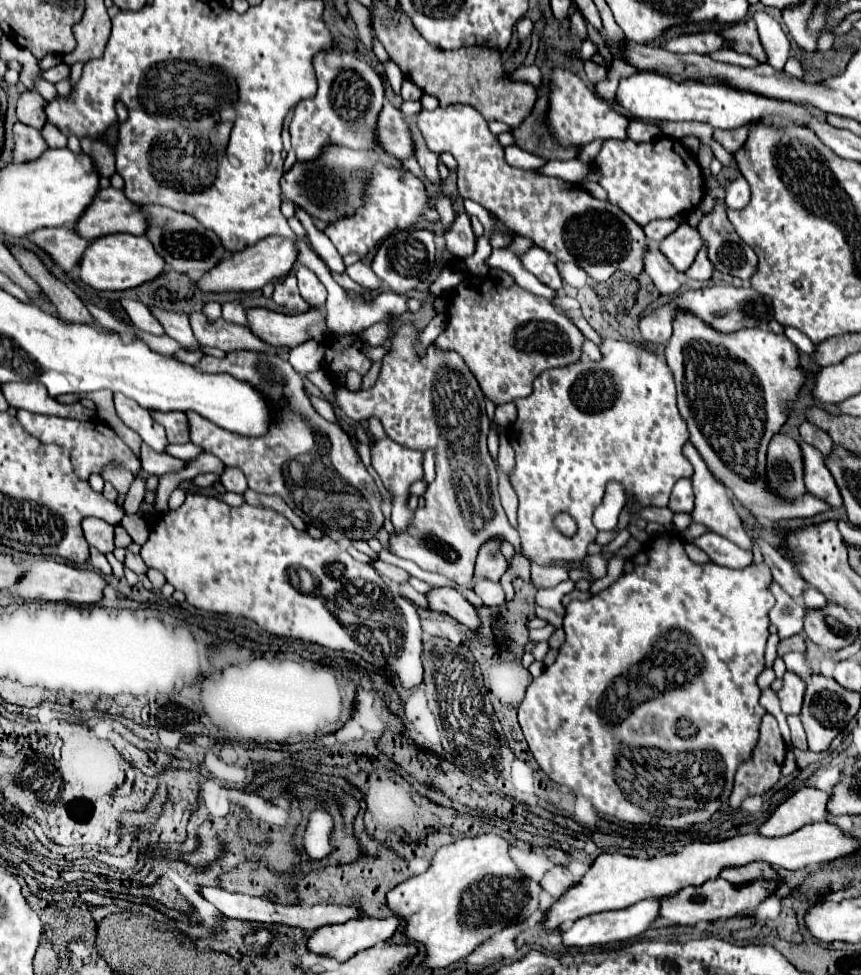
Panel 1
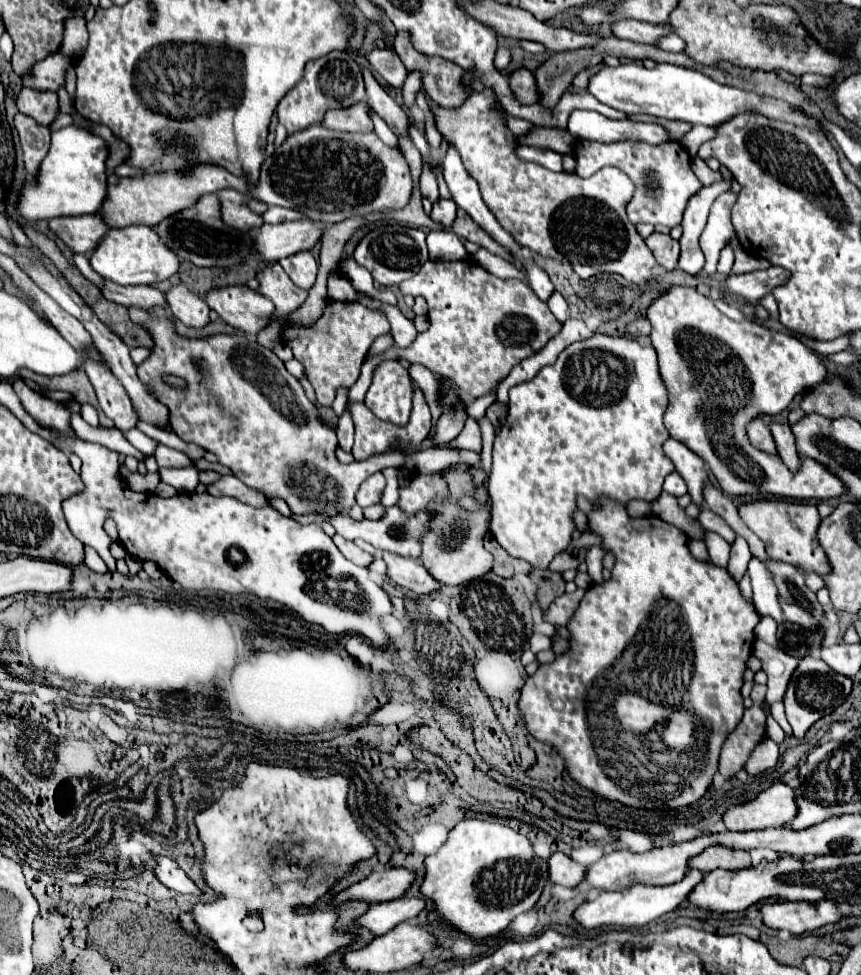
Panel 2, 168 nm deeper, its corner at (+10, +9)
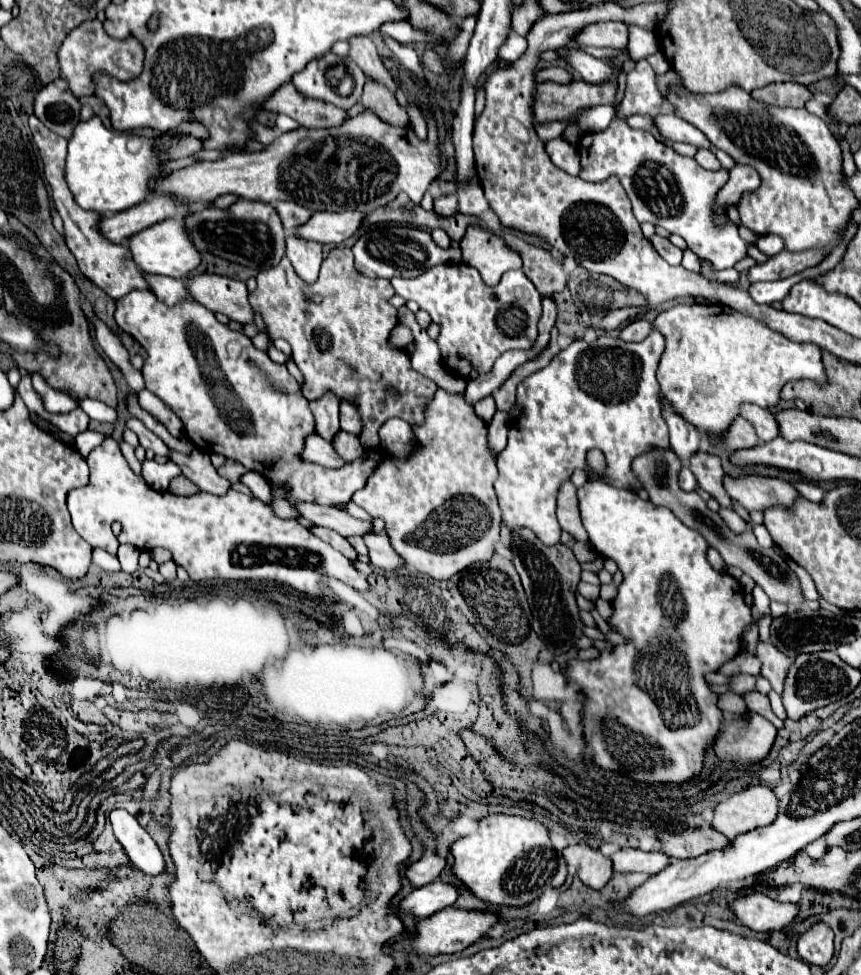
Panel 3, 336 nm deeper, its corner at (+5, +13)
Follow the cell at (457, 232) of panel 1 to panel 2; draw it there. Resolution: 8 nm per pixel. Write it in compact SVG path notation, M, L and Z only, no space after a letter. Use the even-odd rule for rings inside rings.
M439 199L433 203L431 217L433 217L433 221L439 221L445 227L449 227L455 221L455 211L457 211L457 205L451 199Z

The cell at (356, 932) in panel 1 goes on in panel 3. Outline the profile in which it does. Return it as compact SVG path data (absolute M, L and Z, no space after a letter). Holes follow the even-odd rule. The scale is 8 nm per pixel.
M428 883L424 887L414 889L408 897L398 903L402 913L410 913L414 917L430 917L432 913L450 907L458 897L458 891L446 883Z

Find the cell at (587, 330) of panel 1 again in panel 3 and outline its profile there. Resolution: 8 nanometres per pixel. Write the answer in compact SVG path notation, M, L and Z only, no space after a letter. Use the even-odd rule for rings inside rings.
M468 227L466 237L460 241L460 249L462 261L476 267L486 285L496 285L506 271L522 267L516 251L508 249L500 237L480 227Z

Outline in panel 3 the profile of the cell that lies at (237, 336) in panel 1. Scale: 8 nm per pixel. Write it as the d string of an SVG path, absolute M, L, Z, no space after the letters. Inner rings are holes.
M144 275L144 279L150 283L152 293L156 293L156 297L170 307L188 299L188 289L180 279L162 277L162 275Z

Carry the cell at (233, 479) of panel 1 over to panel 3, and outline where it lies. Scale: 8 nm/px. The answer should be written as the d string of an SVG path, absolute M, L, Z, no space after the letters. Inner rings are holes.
M86 398L81 400L79 406L92 420L104 423L114 423L118 418L115 409L108 407L106 404L96 399Z

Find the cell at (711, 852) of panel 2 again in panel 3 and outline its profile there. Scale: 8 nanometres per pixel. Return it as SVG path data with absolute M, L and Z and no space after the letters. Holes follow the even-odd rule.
M686 829L684 833L678 835L660 833L660 839L662 839L660 851L676 859L690 859L690 857L694 859L700 857L702 853L730 845L730 839L722 837L722 833L714 829Z

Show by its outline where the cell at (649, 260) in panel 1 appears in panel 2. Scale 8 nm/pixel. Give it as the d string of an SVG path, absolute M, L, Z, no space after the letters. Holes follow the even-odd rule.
M673 287L673 289L669 289L667 295L659 297L659 299L647 309L647 319L649 319L651 327L653 327L649 337L651 337L651 343L653 343L653 347L655 347L655 351L657 351L659 375L661 375L661 379L663 379L663 383L665 383L667 393L669 393L669 407L667 407L667 411L665 411L665 427L667 427L667 431L669 431L669 435L671 435L673 439L685 443L691 451L695 451L697 455L703 457L703 461L709 465L711 473L715 475L719 487L721 487L727 495L775 495L775 497L785 497L785 499L831 499L831 497L839 497L841 493L845 493L845 483L843 483L837 475L833 475L825 465L821 465L819 461L813 461L813 459L801 455L801 461L799 461L799 467L801 467L801 469L797 469L797 471L793 473L793 471L789 471L789 469L785 467L785 463L781 461L781 457L769 455L769 453L761 453L759 449L753 449L753 447L749 445L749 441L745 441L745 425L747 425L751 419L755 419L755 417L759 417L759 415L773 415L773 413L777 415L777 413L781 413L783 409L787 409L787 405L793 401L793 397L795 397L797 393L801 393L801 391L805 391L805 389L811 389L813 385L825 381L825 377L827 377L827 367L825 367L825 363L821 361L819 355L815 355L805 343L801 343L801 341L795 339L795 337L789 337L789 335L779 333L779 331L765 329L765 327L761 327L761 325L757 325L757 323L751 323L751 321L733 321L733 319L725 317L723 313L719 313L719 311L715 309L715 305L711 303L711 299L699 295L697 291L693 291L693 289L689 289L689 287Z

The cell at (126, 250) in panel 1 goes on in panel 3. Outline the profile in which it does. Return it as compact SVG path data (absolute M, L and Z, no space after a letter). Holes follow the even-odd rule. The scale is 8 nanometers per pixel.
M164 219L164 221L152 225L148 229L142 229L140 233L136 233L128 239L128 249L130 249L132 261L144 273L168 275L168 277L174 277L174 279L186 277L200 263L200 253L194 249L190 239L186 237L182 219Z

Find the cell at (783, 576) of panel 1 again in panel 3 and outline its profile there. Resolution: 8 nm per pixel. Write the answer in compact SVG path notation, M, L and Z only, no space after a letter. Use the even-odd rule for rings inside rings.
M694 453L694 457L690 457L688 461L690 471L696 475L698 485L708 491L718 503L720 507L728 507L732 509L732 499L728 497L722 481L724 481L724 469L720 465L720 459L716 455L710 453Z

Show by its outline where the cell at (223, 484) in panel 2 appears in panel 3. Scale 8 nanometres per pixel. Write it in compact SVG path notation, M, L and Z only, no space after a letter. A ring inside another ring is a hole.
M194 449L190 455L182 455L176 451L170 451L170 459L180 465L182 475L186 475L192 483L200 487L200 491L212 493L212 495L226 495L232 487L230 481L220 477L210 463L210 455L202 453L200 449Z

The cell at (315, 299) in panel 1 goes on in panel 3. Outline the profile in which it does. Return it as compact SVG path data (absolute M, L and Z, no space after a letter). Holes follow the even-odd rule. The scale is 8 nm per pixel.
M294 235L286 237L286 257L302 281L314 283L322 265L322 245L314 241L302 241Z

